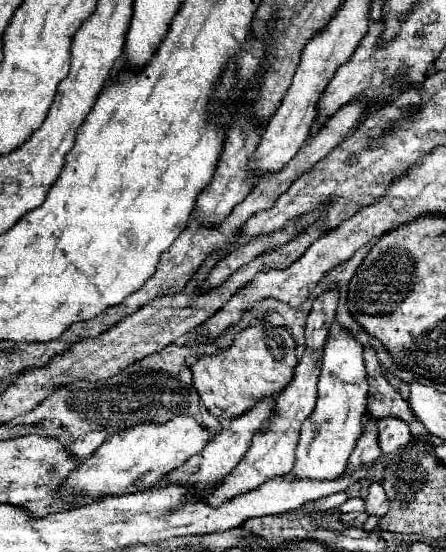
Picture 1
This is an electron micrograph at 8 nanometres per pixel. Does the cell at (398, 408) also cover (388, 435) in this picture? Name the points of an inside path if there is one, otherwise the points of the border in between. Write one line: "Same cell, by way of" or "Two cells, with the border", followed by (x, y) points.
Two cells, with the border (380, 420), (383, 417), (388, 416), (399, 417), (399, 419), (404, 419), (409, 424), (413, 437), (418, 440)

